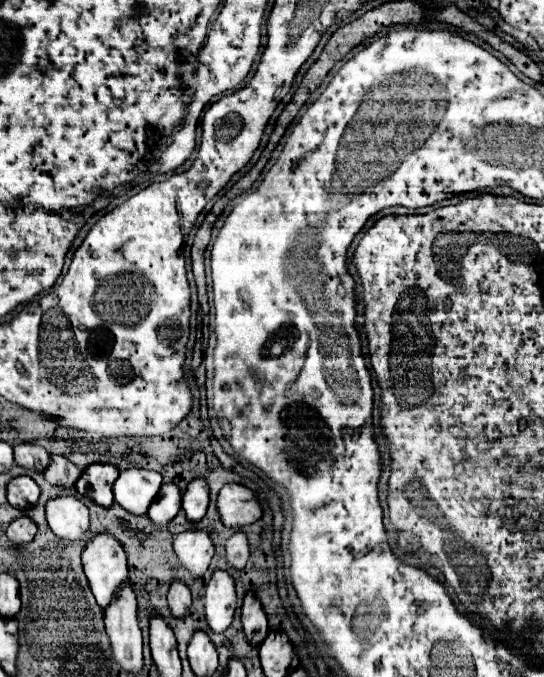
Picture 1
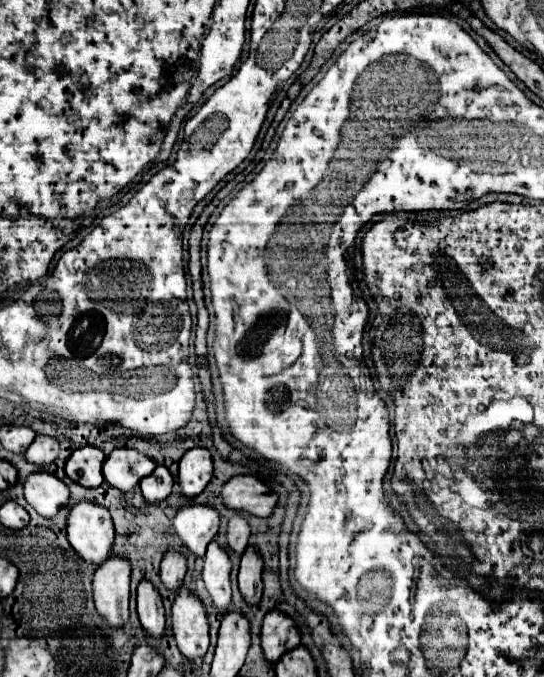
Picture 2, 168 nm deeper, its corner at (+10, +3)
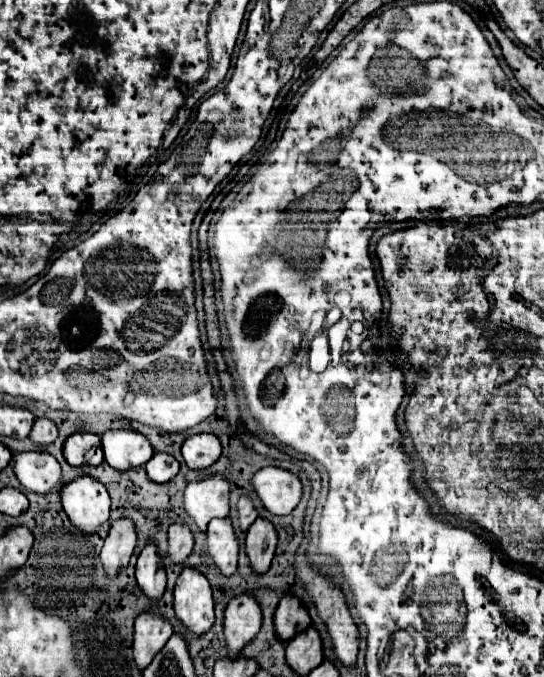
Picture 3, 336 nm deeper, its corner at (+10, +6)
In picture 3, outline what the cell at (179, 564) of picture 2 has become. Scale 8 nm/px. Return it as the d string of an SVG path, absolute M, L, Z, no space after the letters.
M174 522L168 530L168 540L170 540L170 558L174 562L184 562L194 546L194 536L190 528L182 522Z

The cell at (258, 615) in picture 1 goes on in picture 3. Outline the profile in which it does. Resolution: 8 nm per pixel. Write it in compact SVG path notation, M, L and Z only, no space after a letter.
M256 518L246 536L246 554L250 558L254 572L264 574L270 568L276 544L278 544L276 528L266 518Z

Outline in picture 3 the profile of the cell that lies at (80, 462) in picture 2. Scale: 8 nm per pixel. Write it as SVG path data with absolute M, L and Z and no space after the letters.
M76 432L68 436L64 442L64 458L72 466L82 466L82 464L98 466L104 460L100 436L86 432Z

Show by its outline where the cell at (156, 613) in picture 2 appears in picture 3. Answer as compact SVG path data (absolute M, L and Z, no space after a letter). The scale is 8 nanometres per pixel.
M146 542L146 546L142 548L142 552L138 556L136 580L148 598L156 600L164 594L166 570L162 564L162 558L158 556L158 550L154 548L154 542Z

